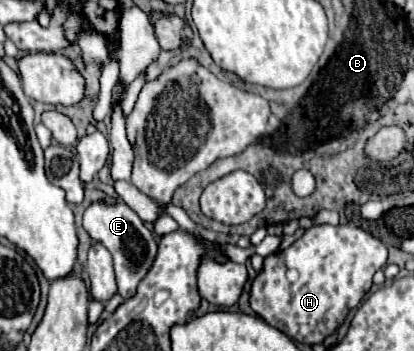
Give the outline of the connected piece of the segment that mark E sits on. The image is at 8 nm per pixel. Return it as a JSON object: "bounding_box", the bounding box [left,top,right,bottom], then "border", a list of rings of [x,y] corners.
{"bounding_box":[83,201,157,299],"border":[[[93,201],[83,213],[83,229],[91,235],[93,241],[103,243],[107,247],[107,251],[111,253],[119,295],[125,299],[133,297],[139,281],[147,275],[147,271],[153,265],[153,259],[157,255],[157,243],[155,243],[153,231],[147,229],[145,223],[139,219],[139,215],[123,201],[117,201],[117,203]]]}

